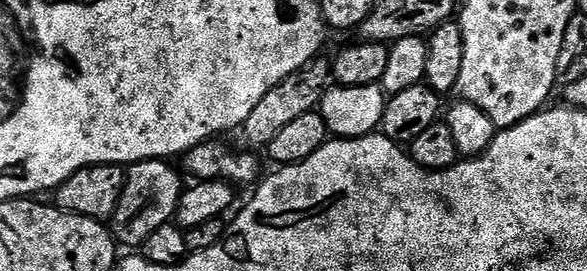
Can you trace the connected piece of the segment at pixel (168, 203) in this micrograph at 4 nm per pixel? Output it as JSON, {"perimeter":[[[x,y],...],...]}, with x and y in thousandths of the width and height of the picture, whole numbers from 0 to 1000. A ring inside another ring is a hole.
{"perimeter":[[[250,583],[245,598],[227,598],[215,616],[206,738],[186,823],[186,845],[204,911],[240,915],[247,886],[267,856],[267,841],[286,830],[296,808],[315,672],[305,661],[307,631],[298,631],[291,609],[290,594],[274,583]]]}

